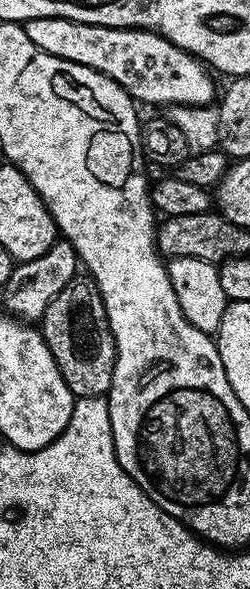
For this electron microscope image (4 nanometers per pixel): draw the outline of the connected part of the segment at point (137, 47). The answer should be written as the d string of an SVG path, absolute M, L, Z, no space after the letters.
M39 17L27 19L23 24L27 37L35 41L43 53L63 57L67 61L75 61L79 65L87 65L91 69L103 72L111 77L129 94L129 98L141 103L165 103L164 105L184 105L186 107L208 107L214 102L213 79L210 68L189 55L183 49L171 45L159 33L144 31L141 27L104 27L103 25L87 25L79 21L71 21L63 17Z

